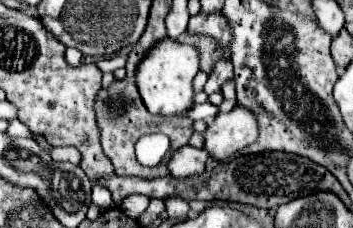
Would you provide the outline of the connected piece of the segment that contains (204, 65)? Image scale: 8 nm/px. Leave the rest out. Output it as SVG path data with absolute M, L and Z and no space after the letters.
M183 32L179 38L179 43L190 44L197 46L201 50L201 70L211 74L213 66L217 60L221 58L229 58L229 46L219 46L213 38L205 36L205 34L189 34L189 32Z

